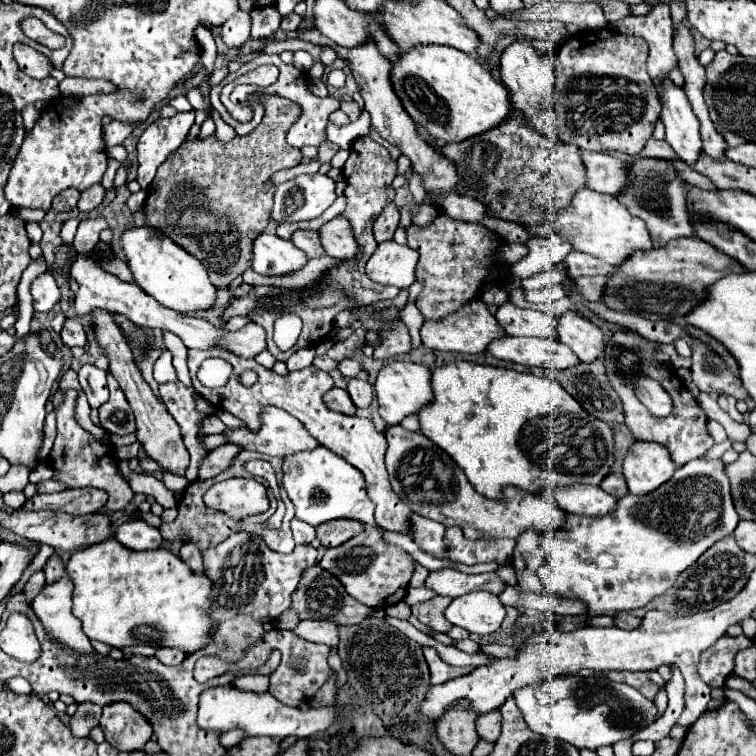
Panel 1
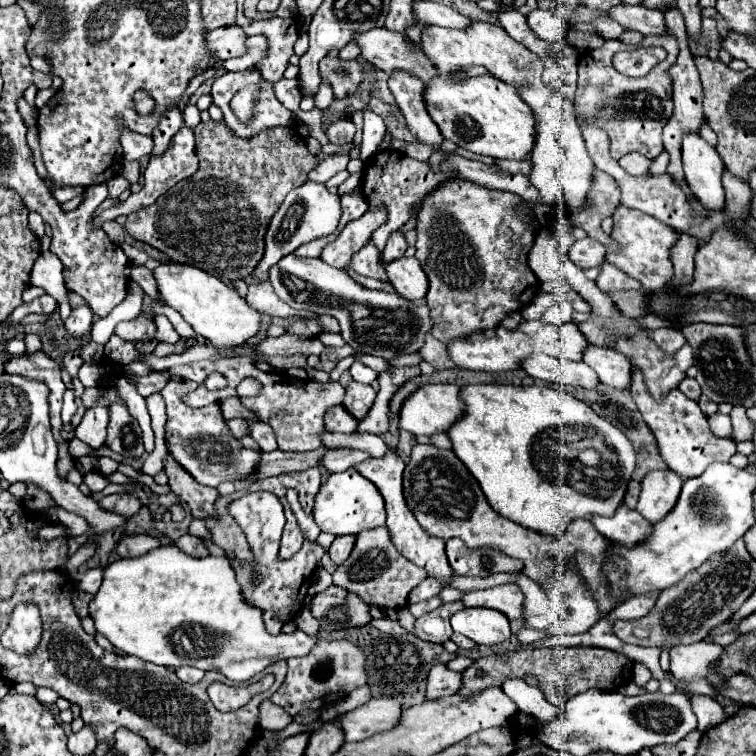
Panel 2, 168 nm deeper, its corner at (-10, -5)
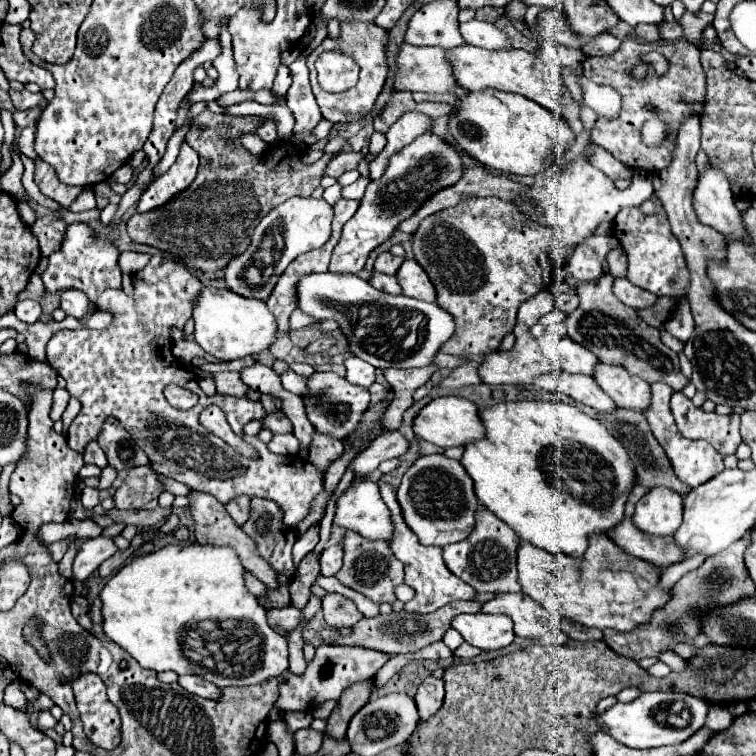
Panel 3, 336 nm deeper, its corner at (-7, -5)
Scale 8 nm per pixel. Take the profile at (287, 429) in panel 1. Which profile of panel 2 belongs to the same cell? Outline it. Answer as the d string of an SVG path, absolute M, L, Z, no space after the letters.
M327 448L325 454L321 456L321 466L327 472L343 472L351 468L357 462L367 460L369 454L353 448Z

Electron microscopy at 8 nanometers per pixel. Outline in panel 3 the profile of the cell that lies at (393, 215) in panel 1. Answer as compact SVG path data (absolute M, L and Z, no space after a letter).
M382 252L374 262L374 270L384 272L384 274L396 274L396 270L400 268L402 262L404 262L404 258L396 258L390 252Z

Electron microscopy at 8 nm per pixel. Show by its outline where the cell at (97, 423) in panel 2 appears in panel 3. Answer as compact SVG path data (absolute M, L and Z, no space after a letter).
M90 442L90 444L86 446L86 452L84 452L84 462L86 462L86 464L94 464L94 466L98 466L98 468L102 468L102 470L108 466L104 452L100 452L98 442Z

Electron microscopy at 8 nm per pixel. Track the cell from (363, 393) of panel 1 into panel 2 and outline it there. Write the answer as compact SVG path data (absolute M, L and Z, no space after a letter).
M351 382L347 386L347 394L343 400L343 406L357 418L363 420L363 416L367 416L367 412L371 410L371 404L375 400L375 390L367 384L359 384L359 382Z

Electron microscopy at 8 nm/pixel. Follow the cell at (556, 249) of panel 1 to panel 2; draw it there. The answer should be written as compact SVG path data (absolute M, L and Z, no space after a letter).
M583 238L577 240L571 248L569 248L569 258L573 264L577 264L579 268L591 268L591 266L599 266L605 262L605 248L599 240L595 238Z

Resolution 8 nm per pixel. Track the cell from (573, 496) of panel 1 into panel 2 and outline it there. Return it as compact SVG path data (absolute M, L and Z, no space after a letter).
M619 504L613 516L593 516L591 524L609 540L623 546L635 546L649 534L651 524L639 516L637 510Z

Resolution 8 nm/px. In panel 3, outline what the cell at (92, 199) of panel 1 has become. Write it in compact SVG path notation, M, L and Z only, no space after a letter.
M126 164L126 166L118 168L110 178L112 178L112 180L116 180L116 182L120 182L120 184L128 184L128 182L132 180L132 176L134 176L134 168Z

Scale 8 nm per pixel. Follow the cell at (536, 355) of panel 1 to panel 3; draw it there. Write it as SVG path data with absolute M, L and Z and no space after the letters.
M568 372L544 374L544 376L536 378L536 386L544 388L548 392L566 394L572 400L586 404L598 412L612 412L612 408L616 408L612 398L602 392L602 388L596 384L596 380L592 376L568 374Z

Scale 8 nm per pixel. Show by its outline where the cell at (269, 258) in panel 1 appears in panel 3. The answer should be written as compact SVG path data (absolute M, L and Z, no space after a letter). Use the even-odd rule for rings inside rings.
M308 274L298 286L298 306L306 314L324 320L334 318L350 342L352 354L374 368L422 368L434 362L442 344L454 332L454 320L434 302L422 302L408 296L392 296L376 290L370 282L354 274ZM352 310L358 310L354 324Z

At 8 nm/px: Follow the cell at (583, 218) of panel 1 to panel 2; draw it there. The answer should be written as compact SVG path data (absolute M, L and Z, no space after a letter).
M619 204L619 208L615 208L613 212L613 230L611 230L611 238L615 240L615 244L619 246L615 252L607 252L605 260L611 262L613 266L617 266L619 270L623 270L627 276L639 280L643 284L645 290L657 290L663 288L665 284L669 284L671 276L673 276L673 264L669 258L669 248L675 244L675 230L643 212L625 208Z

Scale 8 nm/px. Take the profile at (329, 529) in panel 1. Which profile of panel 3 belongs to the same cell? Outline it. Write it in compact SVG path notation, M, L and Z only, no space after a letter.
M334 544L328 546L322 554L320 554L320 574L322 576L334 576L340 568L342 568L342 546Z

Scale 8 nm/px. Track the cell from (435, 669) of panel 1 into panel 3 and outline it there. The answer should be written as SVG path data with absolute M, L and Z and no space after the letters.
M428 676L420 684L414 700L416 700L416 706L418 706L418 712L420 712L422 720L432 718L440 710L442 700L444 700L444 680Z

